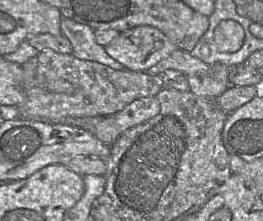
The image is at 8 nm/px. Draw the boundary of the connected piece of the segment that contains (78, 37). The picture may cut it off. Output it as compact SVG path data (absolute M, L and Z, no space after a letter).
M62 17L60 28L61 33L71 42L73 56L102 63L114 70L126 70L124 65L107 54L105 47L97 43L95 30L90 26Z

